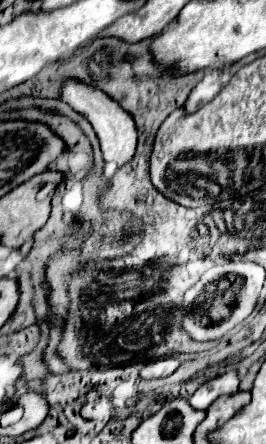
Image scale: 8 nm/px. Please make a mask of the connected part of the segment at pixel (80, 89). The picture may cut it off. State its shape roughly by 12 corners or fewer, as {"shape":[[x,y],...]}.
{"shape":[[82,80],[60,98],[90,120],[106,162],[136,154],[136,122],[106,92]]}

